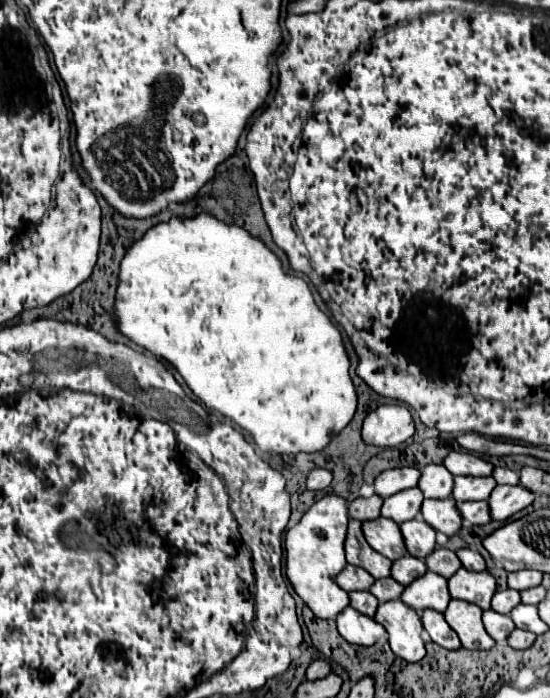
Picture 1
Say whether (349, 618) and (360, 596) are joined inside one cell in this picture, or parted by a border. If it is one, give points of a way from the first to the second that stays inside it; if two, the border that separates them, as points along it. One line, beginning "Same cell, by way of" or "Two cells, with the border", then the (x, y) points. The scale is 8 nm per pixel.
Two cells, with the border (350, 604), (355, 609), (357, 609), (359, 613), (363, 613), (363, 615), (369, 617), (374, 617)

